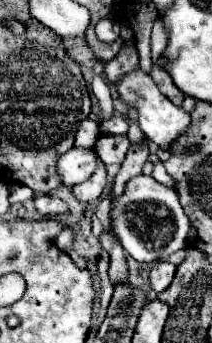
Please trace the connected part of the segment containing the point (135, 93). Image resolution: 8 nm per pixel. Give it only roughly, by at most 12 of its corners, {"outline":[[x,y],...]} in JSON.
{"outline":[[141,69],[117,83],[145,137],[169,151],[191,115],[169,103]]}

